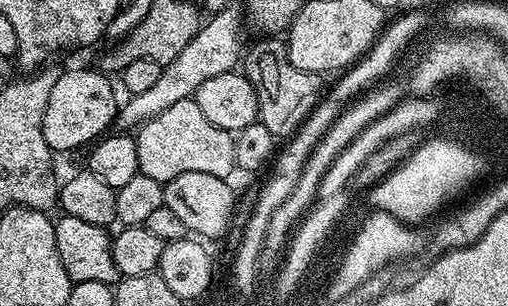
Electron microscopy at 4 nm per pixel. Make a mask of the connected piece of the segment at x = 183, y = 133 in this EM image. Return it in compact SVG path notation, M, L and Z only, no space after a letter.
M196 97L179 100L144 122L136 131L139 148L139 168L142 174L159 180L162 184L175 180L183 172L208 172L211 176L228 179L236 167L236 144L234 135L223 128L215 128L203 111Z

